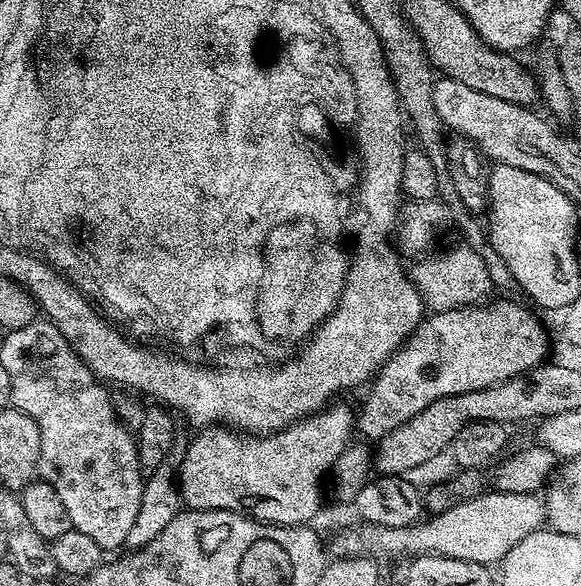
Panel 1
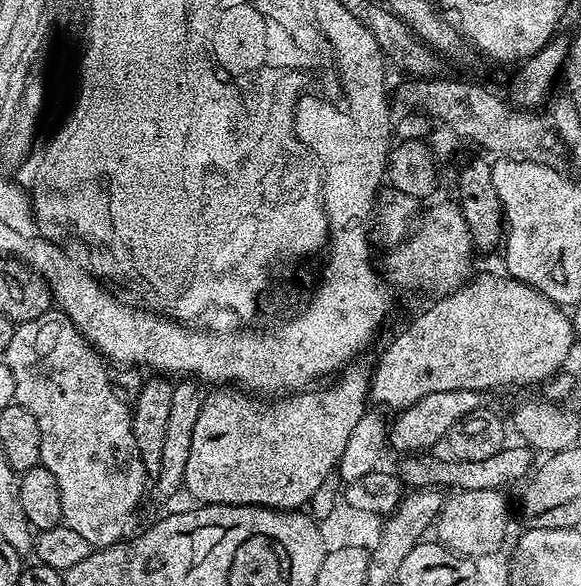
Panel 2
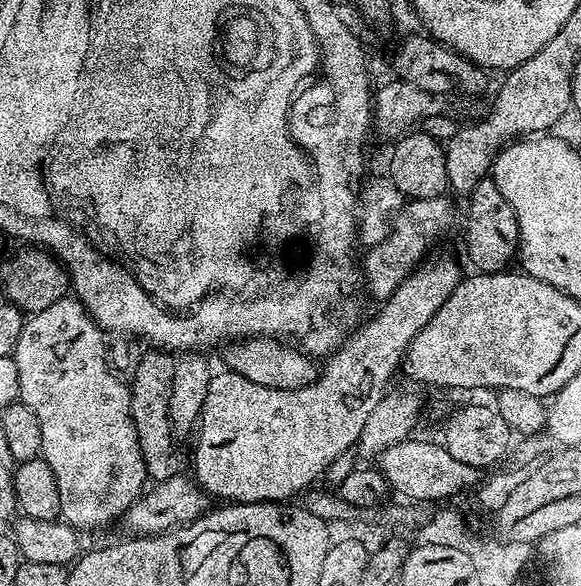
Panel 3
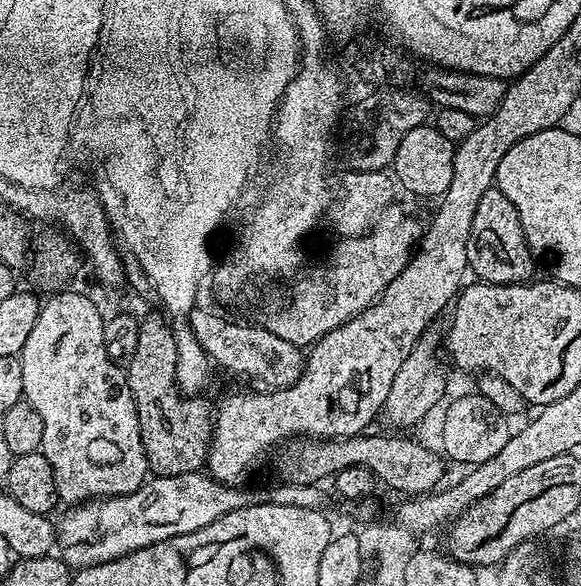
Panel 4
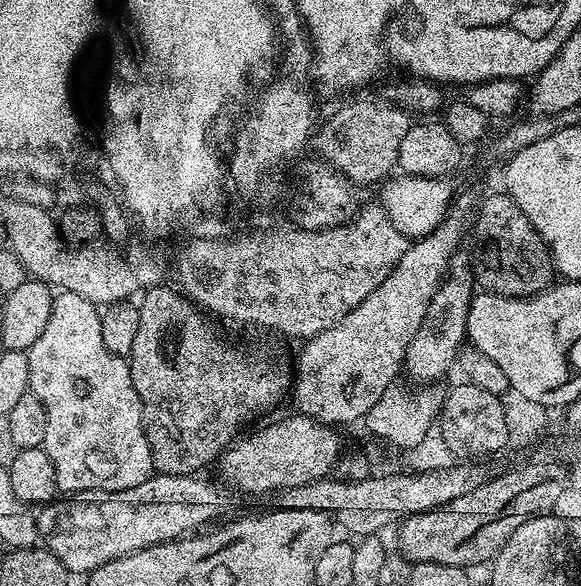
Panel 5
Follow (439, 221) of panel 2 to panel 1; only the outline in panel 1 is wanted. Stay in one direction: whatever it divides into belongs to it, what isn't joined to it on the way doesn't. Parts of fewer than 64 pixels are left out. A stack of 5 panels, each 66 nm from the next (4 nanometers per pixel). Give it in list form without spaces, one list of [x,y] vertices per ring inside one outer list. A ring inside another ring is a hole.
[[[457,242],[453,248],[445,252],[433,251],[423,258],[417,259],[416,264],[411,265],[410,279],[412,285],[418,290],[420,299],[424,302],[425,309],[432,312],[445,312],[465,306],[476,306],[489,299],[488,292],[493,291],[490,282],[490,274],[482,259],[470,250],[470,246],[463,242]]]

